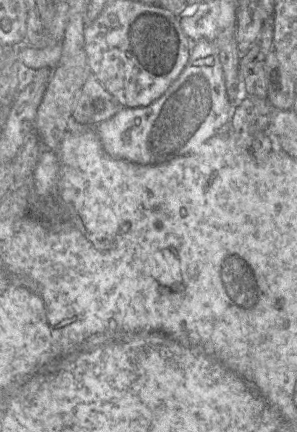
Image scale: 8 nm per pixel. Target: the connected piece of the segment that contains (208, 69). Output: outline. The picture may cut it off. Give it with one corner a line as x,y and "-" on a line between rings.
200,40
192,43
187,65
161,97
145,107
121,108
113,117
94,128
109,156
139,165
154,166
192,154
210,138
226,130
232,115
233,105
226,93
217,46
210,41

